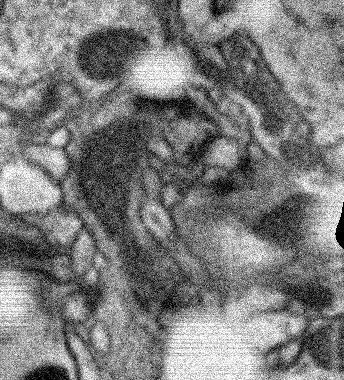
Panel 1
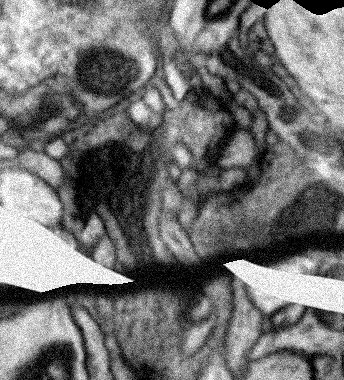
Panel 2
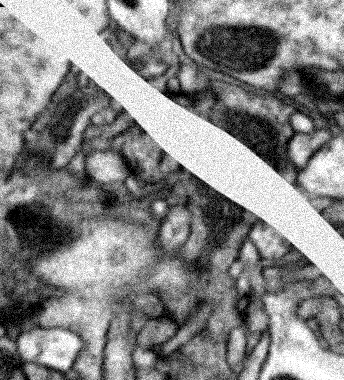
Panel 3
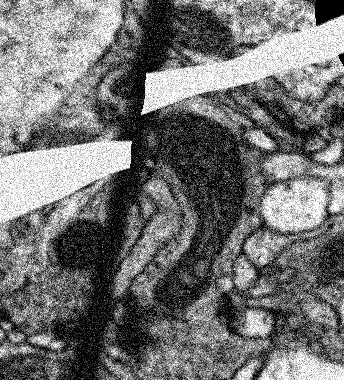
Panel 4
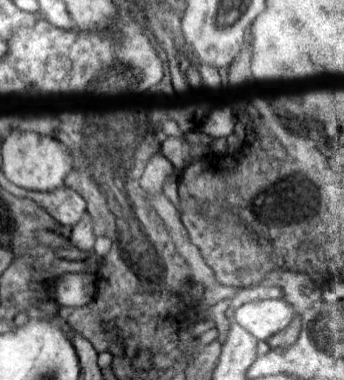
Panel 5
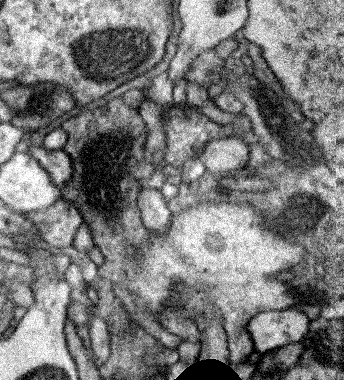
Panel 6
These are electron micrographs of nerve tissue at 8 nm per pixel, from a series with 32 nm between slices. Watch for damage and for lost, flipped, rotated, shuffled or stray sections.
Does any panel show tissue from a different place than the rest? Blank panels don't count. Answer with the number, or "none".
none

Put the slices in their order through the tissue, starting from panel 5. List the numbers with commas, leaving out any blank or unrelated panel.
5, 4, 2, 1, 3, 6

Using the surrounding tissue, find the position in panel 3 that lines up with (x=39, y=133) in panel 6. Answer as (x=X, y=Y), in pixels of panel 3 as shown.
(x=318, y=117)

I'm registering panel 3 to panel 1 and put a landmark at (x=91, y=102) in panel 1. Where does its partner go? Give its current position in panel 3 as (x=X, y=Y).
(x=264, y=89)

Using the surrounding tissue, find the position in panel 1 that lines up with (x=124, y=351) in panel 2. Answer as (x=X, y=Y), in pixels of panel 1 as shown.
(x=118, y=379)

